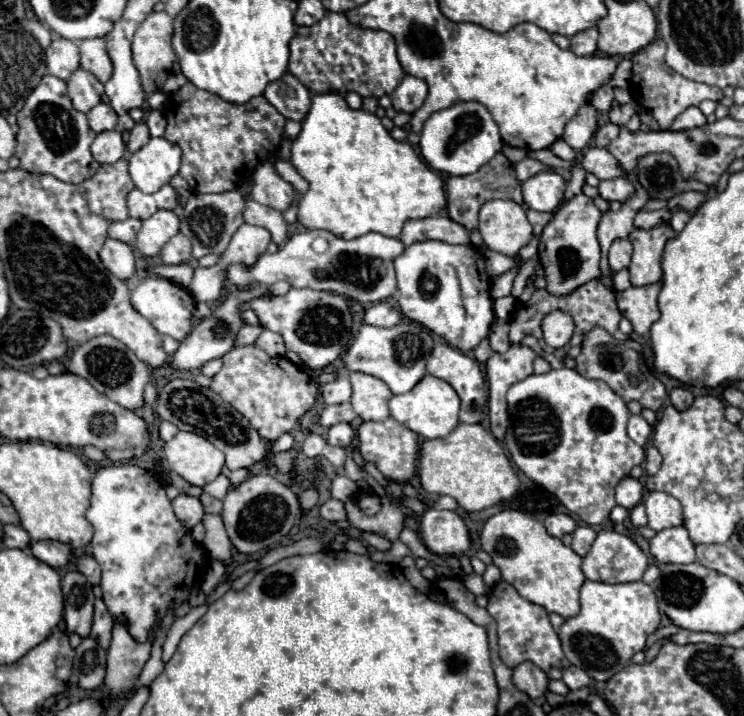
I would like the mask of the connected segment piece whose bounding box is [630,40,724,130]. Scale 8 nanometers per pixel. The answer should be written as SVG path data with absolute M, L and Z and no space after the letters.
M654 40L652 44L648 44L648 48L642 48L640 52L636 52L632 56L632 64L634 66L632 66L632 86L630 86L630 92L640 102L640 106L644 110L648 110L656 118L660 128L668 130L672 126L672 122L676 120L676 116L682 114L688 106L698 106L702 100L720 102L724 92L720 88L716 88L716 86L700 84L700 82L688 80L688 78L676 74L664 62L664 54L666 54L664 40Z

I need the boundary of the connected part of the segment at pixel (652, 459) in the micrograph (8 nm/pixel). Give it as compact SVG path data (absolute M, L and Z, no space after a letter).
M652 446L652 448L648 448L646 450L646 474L648 476L654 476L658 470L660 470L660 464L662 464L662 456L660 456L660 452Z

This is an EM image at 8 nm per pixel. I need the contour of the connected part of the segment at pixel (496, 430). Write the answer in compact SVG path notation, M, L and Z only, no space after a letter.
M512 344L504 354L492 354L486 362L488 376L488 408L490 408L490 430L496 440L504 440L508 428L506 390L532 374L532 362L536 352L528 346Z

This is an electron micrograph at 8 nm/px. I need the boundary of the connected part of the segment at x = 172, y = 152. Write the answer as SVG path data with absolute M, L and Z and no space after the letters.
M152 138L144 148L130 156L130 178L136 188L154 194L180 170L182 152L166 138Z

